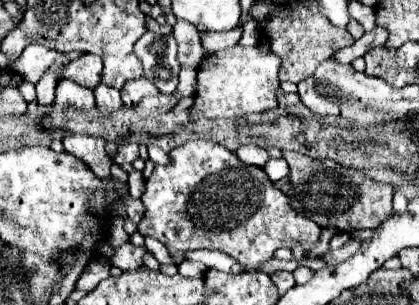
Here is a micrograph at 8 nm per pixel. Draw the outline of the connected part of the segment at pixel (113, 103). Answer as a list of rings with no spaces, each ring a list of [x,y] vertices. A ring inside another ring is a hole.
[[[99,84],[99,86],[95,86],[95,102],[97,102],[97,106],[99,108],[103,108],[103,110],[107,110],[107,112],[111,112],[111,110],[119,110],[121,106],[123,106],[123,100],[121,100],[121,94],[119,94],[119,90],[115,90],[115,88],[111,88],[111,86],[107,86],[107,84]]]

